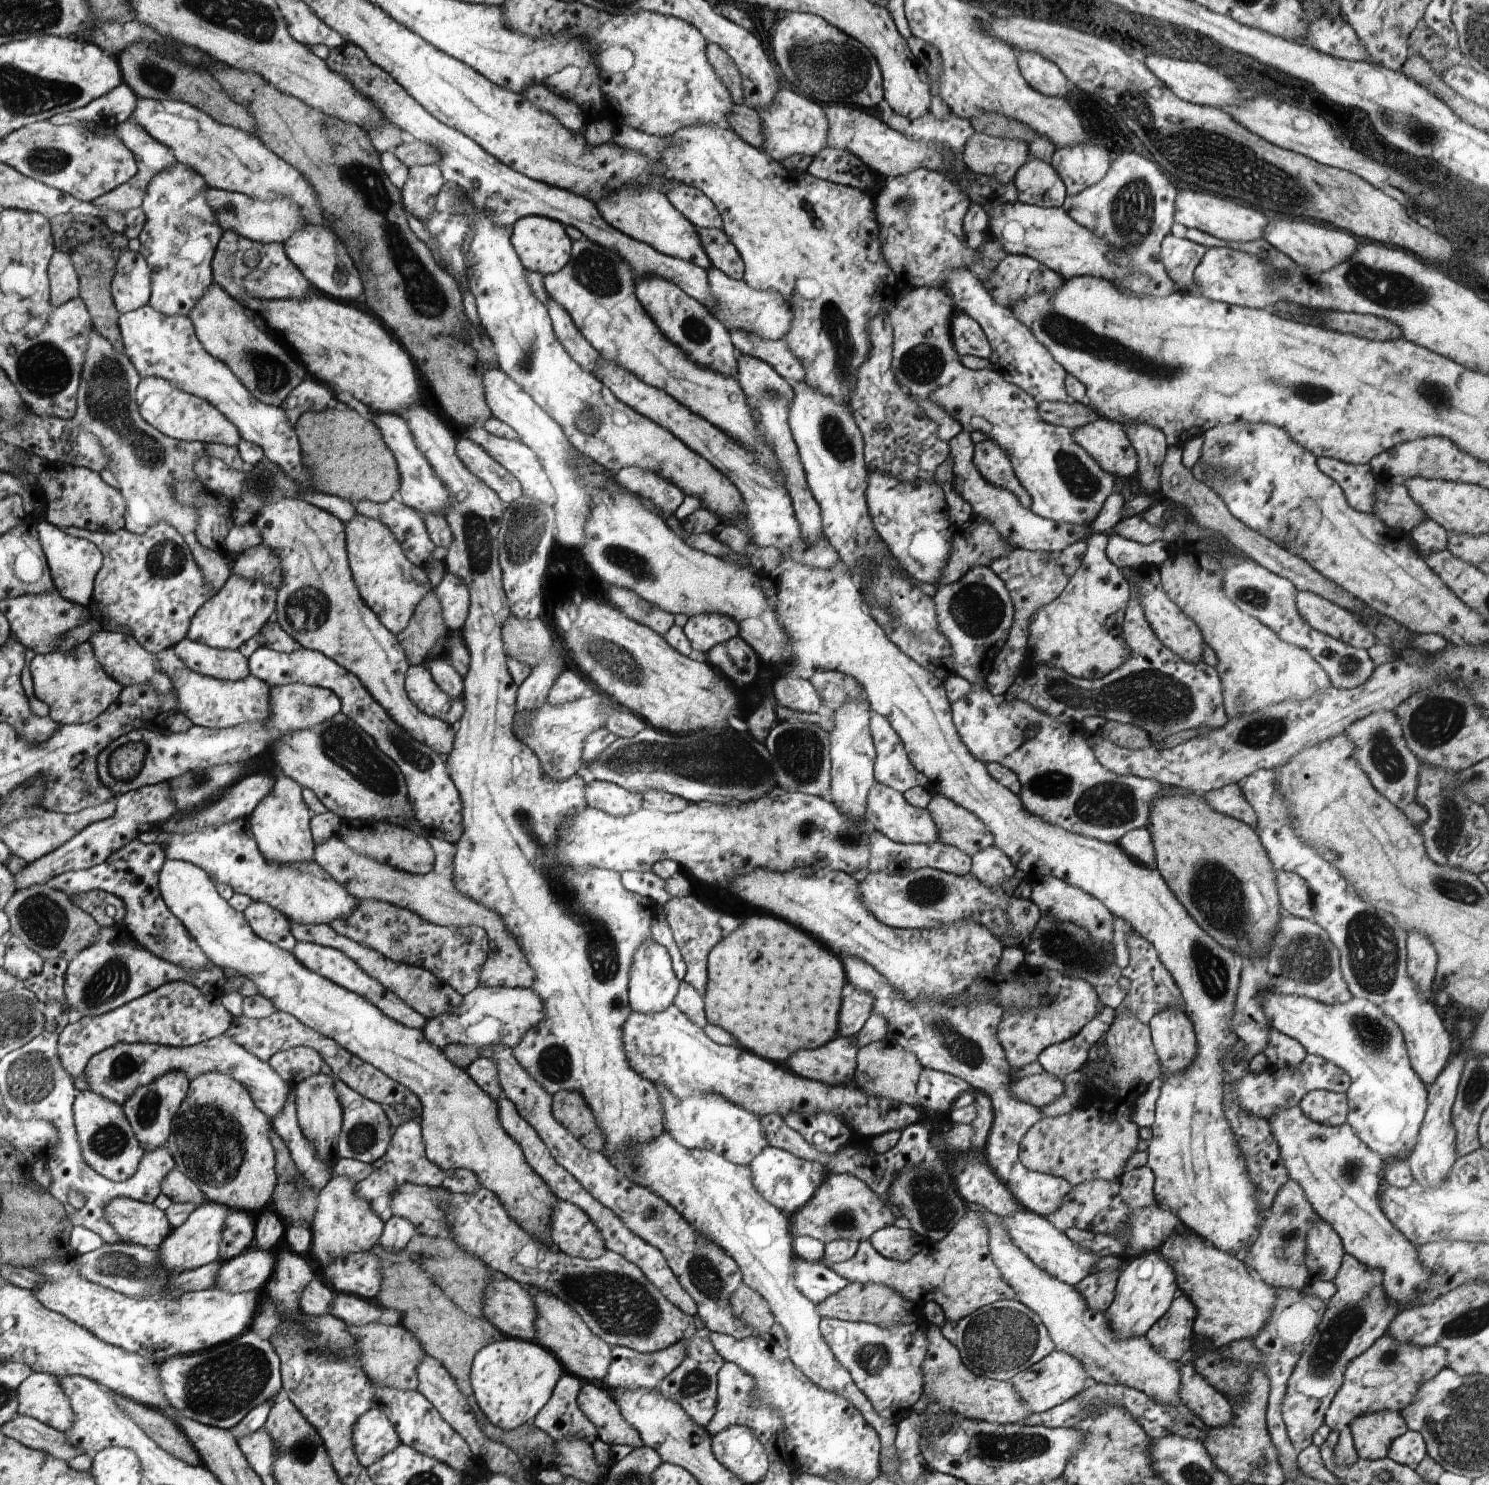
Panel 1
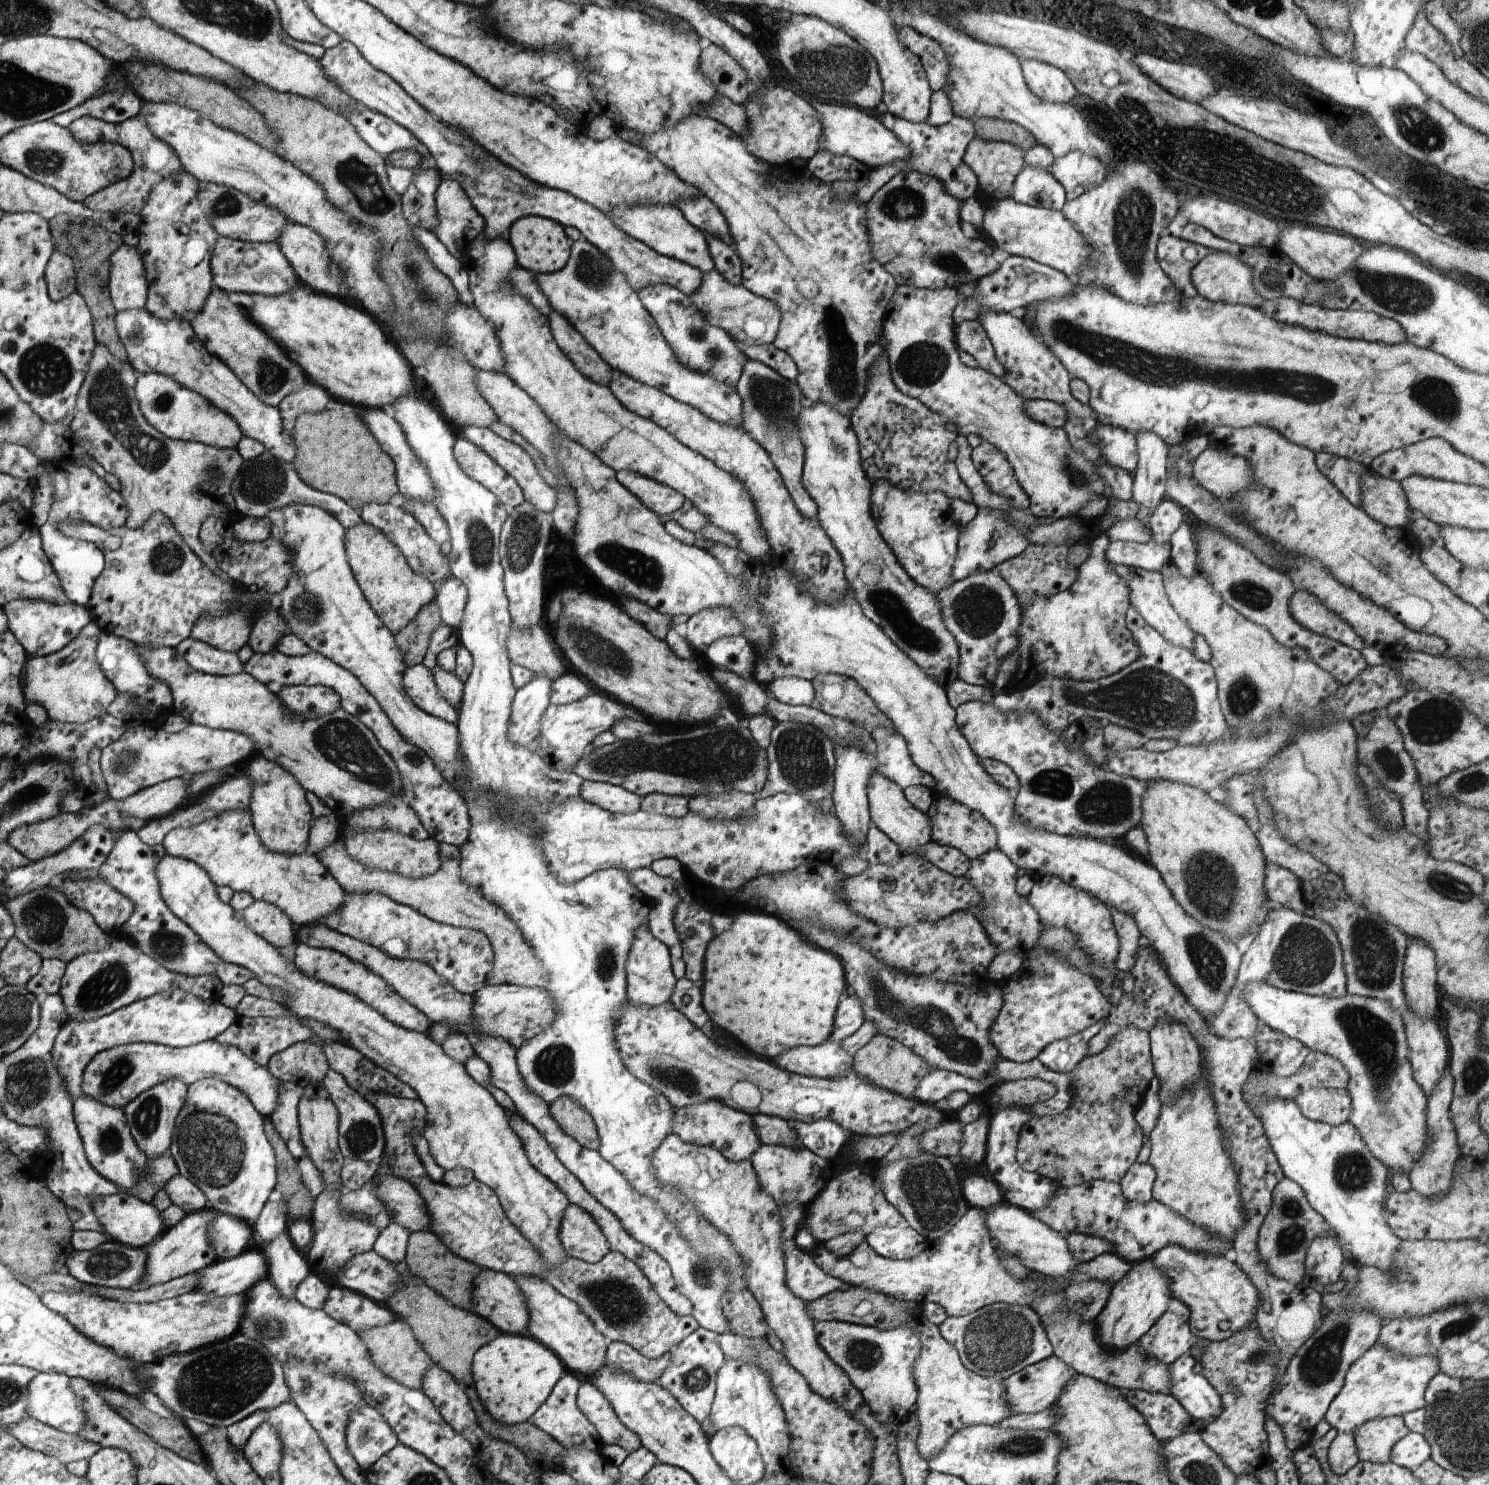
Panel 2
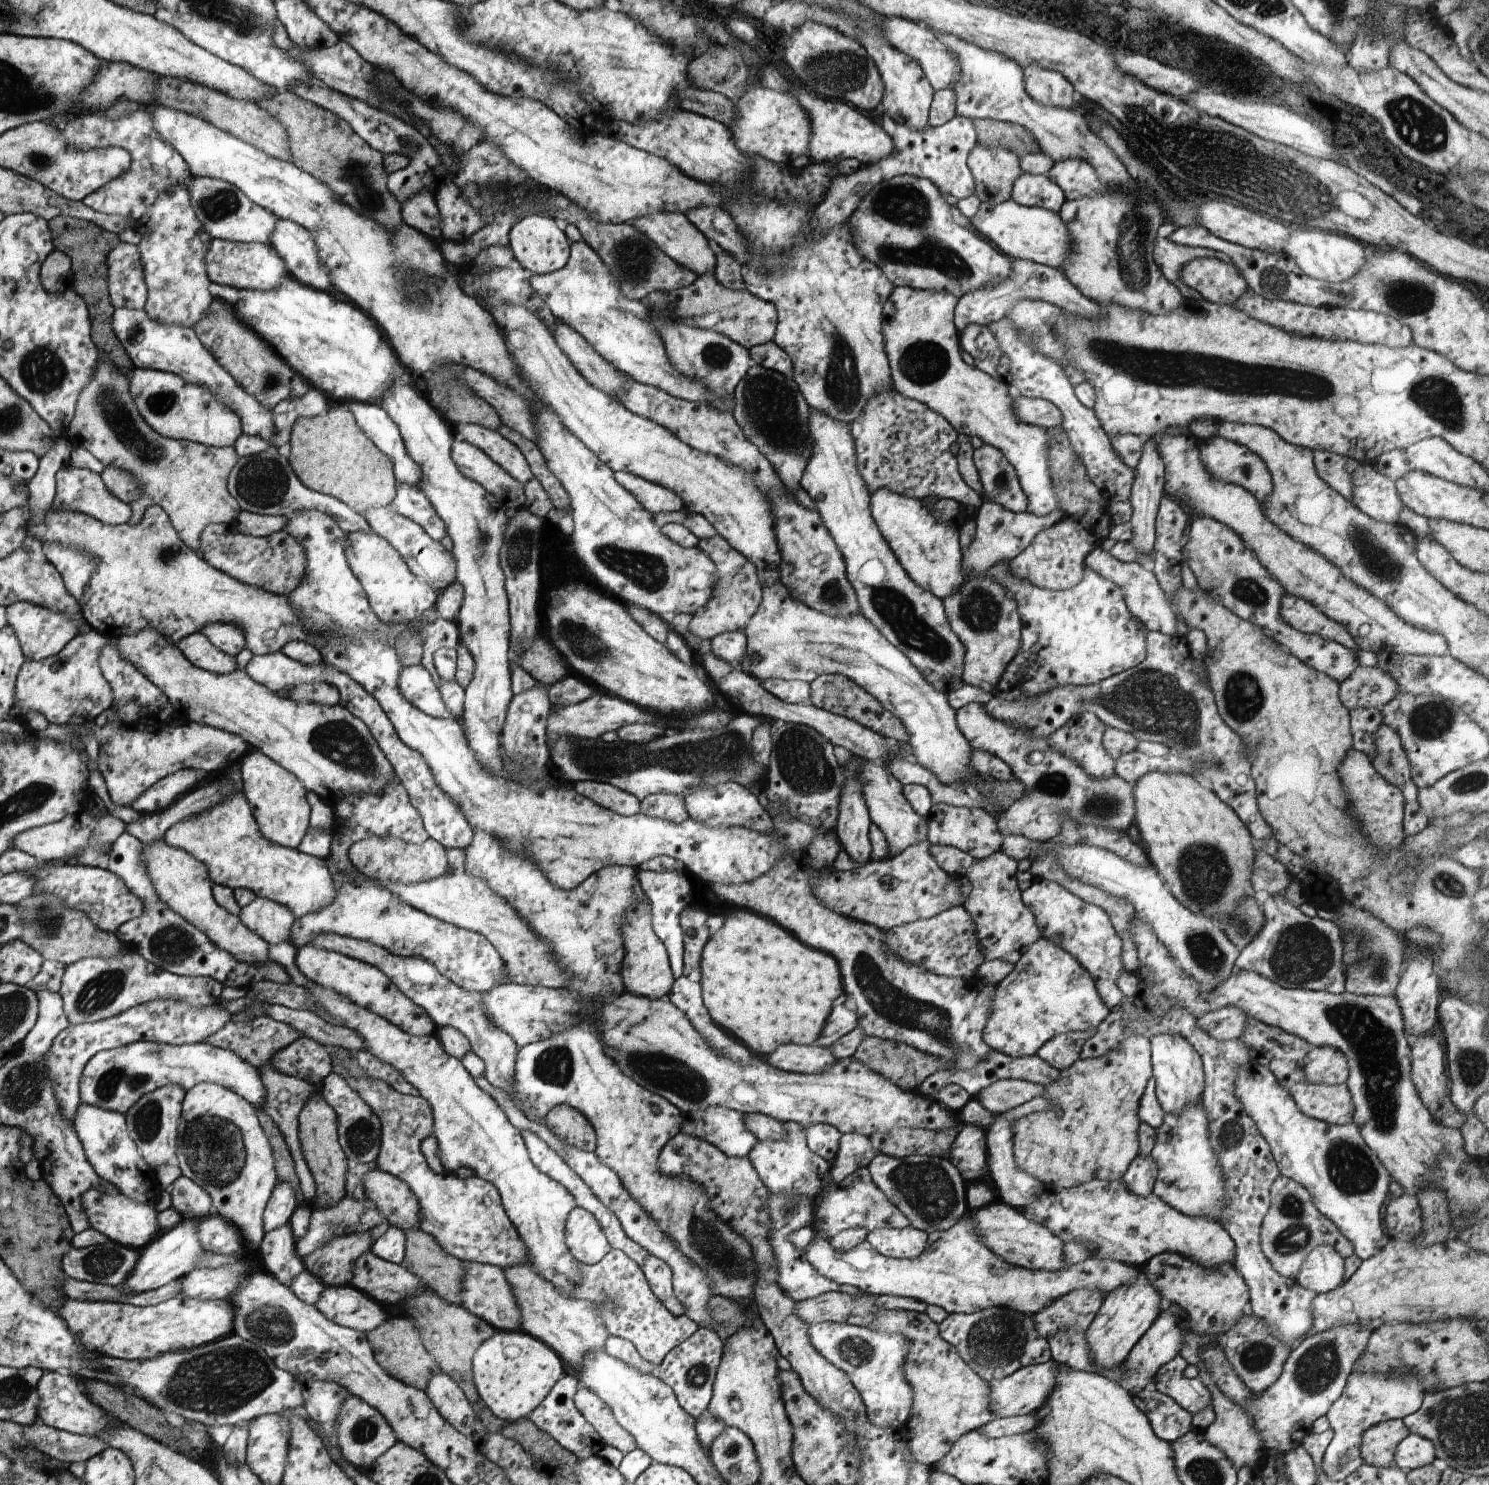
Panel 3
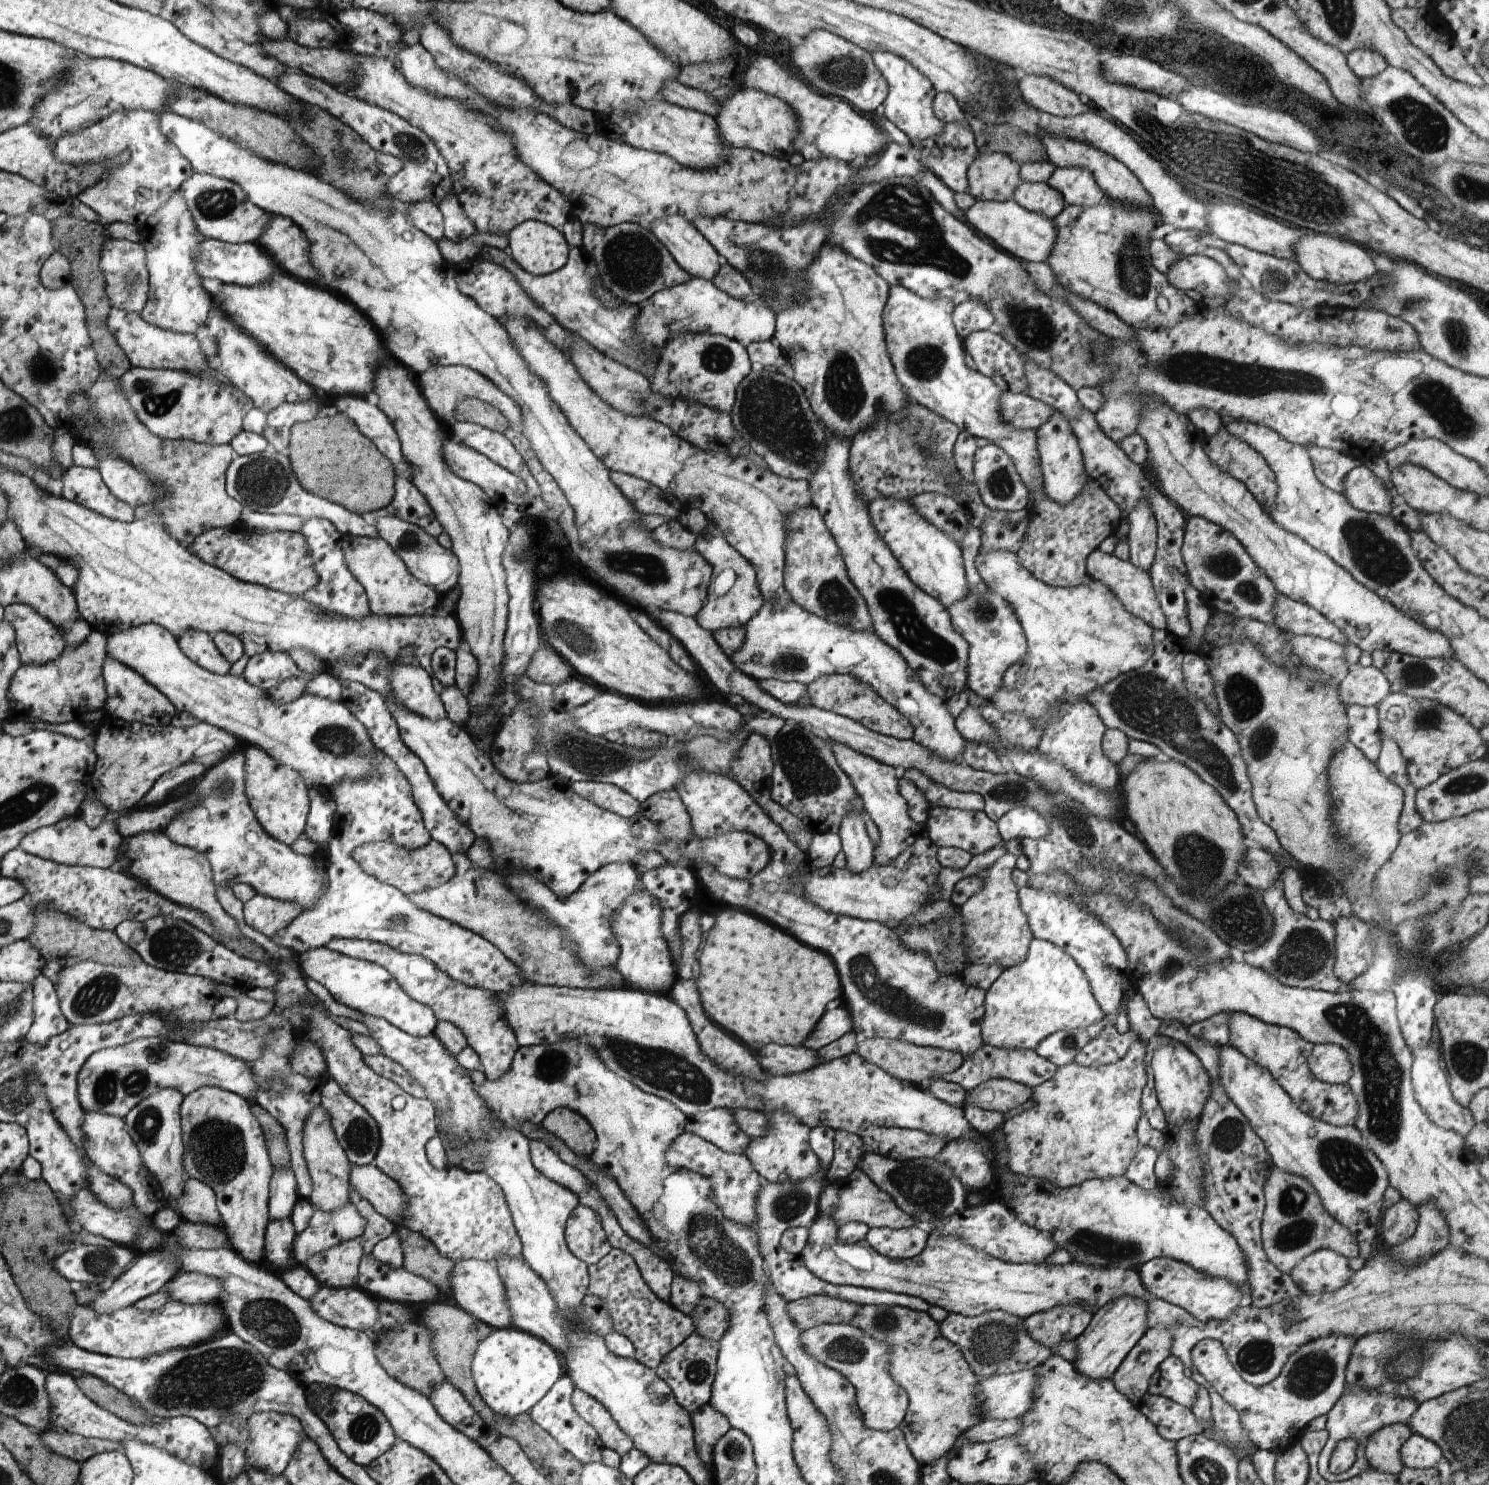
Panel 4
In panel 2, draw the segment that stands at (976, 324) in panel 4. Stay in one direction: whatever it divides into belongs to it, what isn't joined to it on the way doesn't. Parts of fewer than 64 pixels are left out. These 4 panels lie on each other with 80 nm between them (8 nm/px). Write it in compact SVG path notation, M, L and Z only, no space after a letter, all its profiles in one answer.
M1011 256L999 264L997 270L993 270L976 282L973 296L958 300L953 308L952 322L957 325L963 320L976 320L981 310L1016 313L1027 305L1041 300L1061 300L1071 294L1074 285L1073 279L1068 279L1049 266L1038 264L1029 258Z

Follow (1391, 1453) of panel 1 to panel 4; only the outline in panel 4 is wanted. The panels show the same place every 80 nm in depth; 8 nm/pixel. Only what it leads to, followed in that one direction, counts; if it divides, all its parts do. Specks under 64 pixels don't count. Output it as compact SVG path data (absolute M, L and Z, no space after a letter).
M1413 1432L1400 1448L1402 1464L1410 1469L1430 1469L1441 1458L1442 1452L1434 1442Z

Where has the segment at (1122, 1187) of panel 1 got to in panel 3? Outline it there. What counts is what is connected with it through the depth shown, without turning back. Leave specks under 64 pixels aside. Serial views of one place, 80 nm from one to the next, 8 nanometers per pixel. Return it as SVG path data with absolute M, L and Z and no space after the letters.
M1135 1155L1120 1178L1126 1187L1136 1196L1146 1197L1153 1188L1156 1179L1156 1164L1150 1155Z

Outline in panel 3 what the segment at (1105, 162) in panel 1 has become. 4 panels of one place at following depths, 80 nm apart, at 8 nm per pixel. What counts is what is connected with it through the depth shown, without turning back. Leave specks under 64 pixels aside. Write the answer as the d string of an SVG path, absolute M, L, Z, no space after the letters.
M1079 159L1054 162L1047 173L1047 178L1059 186L1066 201L1092 199L1103 188L1093 167Z

